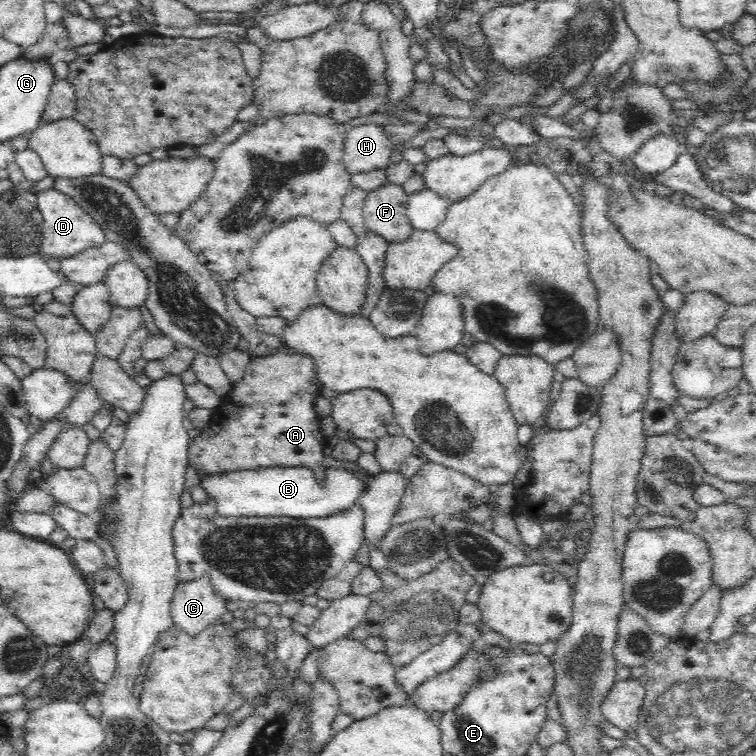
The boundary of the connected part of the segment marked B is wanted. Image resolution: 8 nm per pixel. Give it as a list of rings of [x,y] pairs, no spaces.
[[[306,466],[268,467],[256,470],[226,472],[212,476],[200,476],[200,488],[209,494],[211,502],[216,504],[216,511],[221,517],[292,517],[293,519],[309,519],[338,514],[356,506],[358,498],[367,490],[371,480],[363,480],[359,474],[344,468],[328,468],[326,480],[317,482],[314,472]]]

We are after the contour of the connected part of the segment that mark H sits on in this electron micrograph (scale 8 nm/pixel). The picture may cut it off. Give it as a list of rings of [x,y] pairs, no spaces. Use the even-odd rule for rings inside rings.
[[[362,124],[348,127],[343,163],[351,175],[386,168],[392,150],[398,145],[392,143],[380,125]]]

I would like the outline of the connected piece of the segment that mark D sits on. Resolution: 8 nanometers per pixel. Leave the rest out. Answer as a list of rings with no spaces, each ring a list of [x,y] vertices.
[[[54,188],[37,192],[38,210],[42,213],[42,246],[38,254],[60,260],[86,249],[102,246],[107,241],[102,227],[72,197]]]

